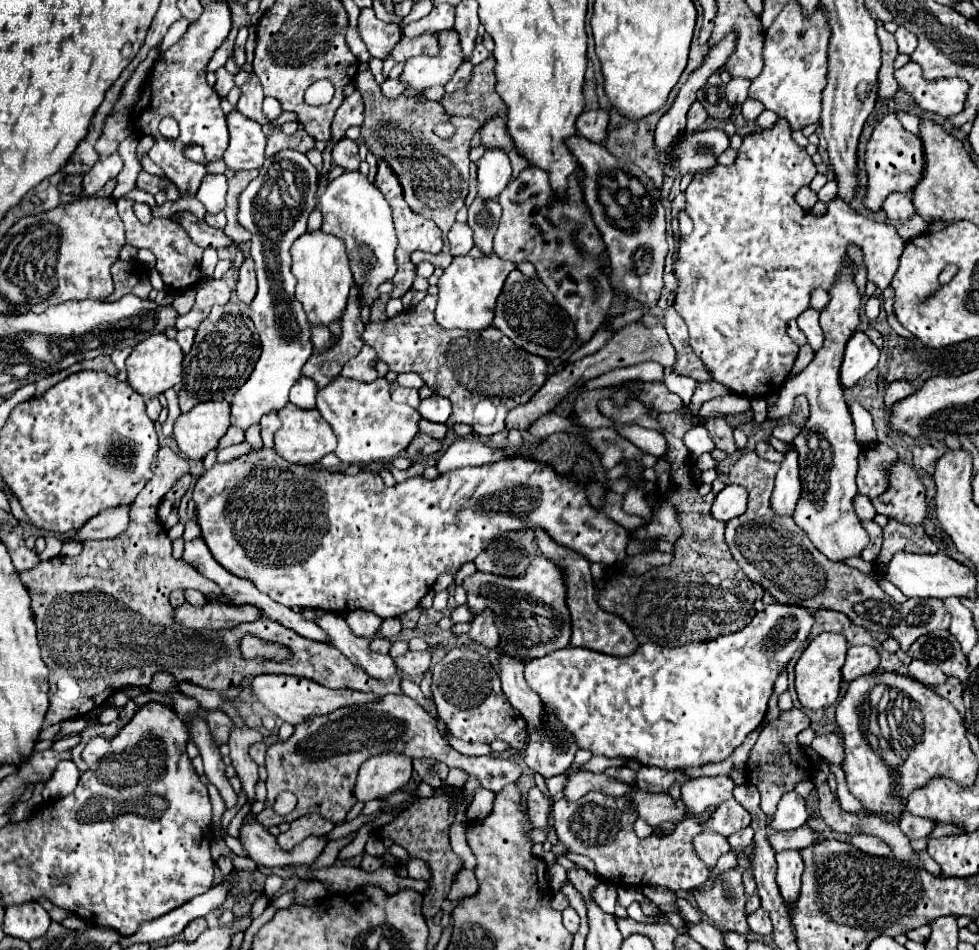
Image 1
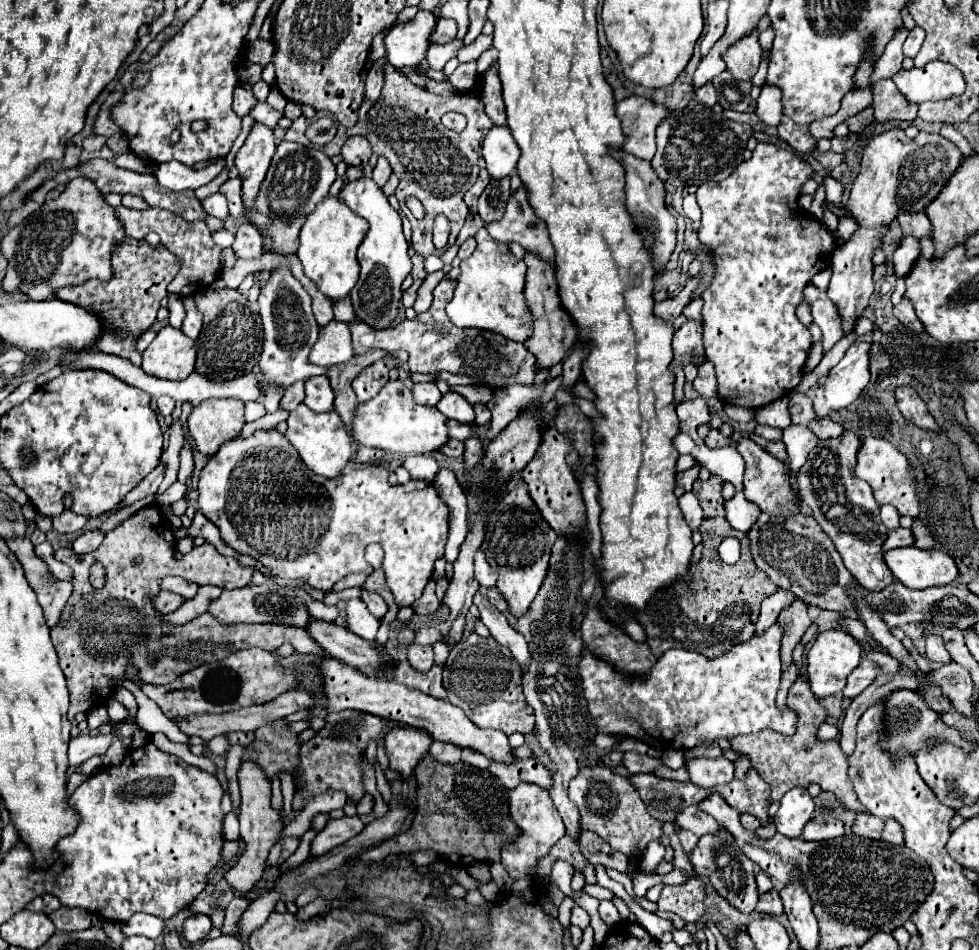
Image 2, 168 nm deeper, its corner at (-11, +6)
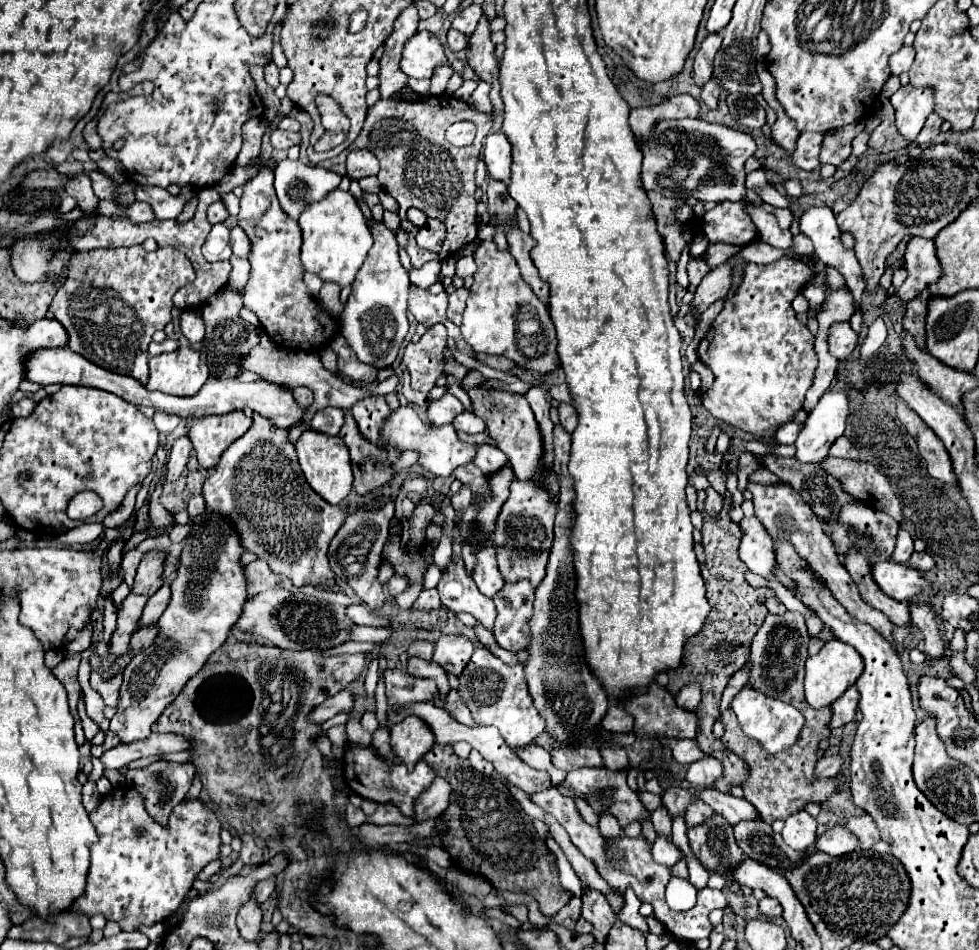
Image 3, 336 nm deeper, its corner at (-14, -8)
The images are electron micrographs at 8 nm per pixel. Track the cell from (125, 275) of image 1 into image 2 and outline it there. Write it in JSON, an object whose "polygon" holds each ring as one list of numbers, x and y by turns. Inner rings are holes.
{"polygon":[[127,236,113,250,111,266,113,278,109,282,89,280,81,286,67,286,57,292,57,298,99,310,105,318,107,328,97,342,97,348,101,352,127,358,135,366,141,366,141,354,135,350,135,340,155,322,161,300,167,296,167,284,175,278,175,272,179,272,181,264,171,252,167,252,165,246,159,244,157,248,153,248,145,240,135,240]]}

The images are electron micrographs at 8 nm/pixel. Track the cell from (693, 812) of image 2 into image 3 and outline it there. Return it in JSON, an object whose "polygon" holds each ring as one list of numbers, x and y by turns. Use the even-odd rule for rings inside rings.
{"polygon":[[696,798,688,810,686,810,686,826,696,826,702,824,706,818,710,818,714,814,714,810,710,810,710,806,706,806,706,802,700,802,700,798]]}

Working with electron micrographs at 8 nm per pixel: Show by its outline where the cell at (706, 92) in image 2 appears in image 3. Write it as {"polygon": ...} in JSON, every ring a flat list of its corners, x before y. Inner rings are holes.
{"polygon":[[712,78,710,82,706,82,704,84,704,88,702,88,702,94,700,94,700,98,702,98,702,102,710,108,710,110,714,110,716,106,718,106,718,96,720,96,720,86,718,86,718,82]]}

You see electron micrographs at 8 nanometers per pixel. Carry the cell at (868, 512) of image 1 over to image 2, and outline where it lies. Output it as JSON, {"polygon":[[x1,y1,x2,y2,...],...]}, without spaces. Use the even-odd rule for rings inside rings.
{"polygon":[[883,504,881,506,881,520,889,530,893,530,899,526,899,512,895,512,895,508,891,508,889,504]]}

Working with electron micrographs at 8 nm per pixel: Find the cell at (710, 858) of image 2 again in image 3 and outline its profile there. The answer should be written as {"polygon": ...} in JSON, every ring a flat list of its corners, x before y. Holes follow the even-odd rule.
{"polygon":[[714,814,706,822,688,828,688,840,700,864,712,874,722,874,730,890,742,894,740,886,730,880,730,870,744,858,742,850,734,840,732,826,720,814]]}

